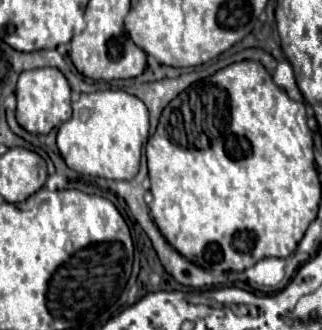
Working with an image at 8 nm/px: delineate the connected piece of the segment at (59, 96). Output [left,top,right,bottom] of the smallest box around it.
[16,68,72,134]

